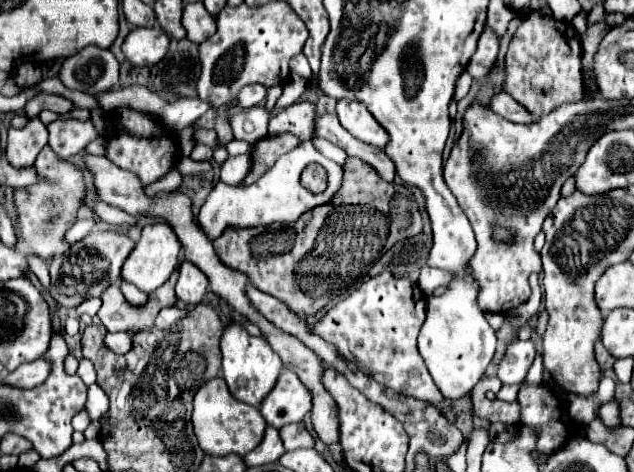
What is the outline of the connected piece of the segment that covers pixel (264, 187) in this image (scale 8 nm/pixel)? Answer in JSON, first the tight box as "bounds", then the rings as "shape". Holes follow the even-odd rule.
{"bounds":[197,141,343,239],"shape":[[[301,141],[293,151],[279,157],[277,163],[261,179],[257,179],[251,185],[231,187],[231,185],[219,181],[213,187],[213,191],[209,193],[205,205],[201,207],[197,221],[209,239],[217,239],[227,227],[257,227],[257,225],[271,225],[271,223],[279,223],[279,221],[281,223],[283,221],[295,221],[305,211],[319,207],[323,203],[331,203],[331,199],[339,193],[341,183],[343,183],[343,167],[337,165],[335,161],[327,159],[321,151],[317,151],[311,141]],[[309,163],[319,163],[329,173],[327,189],[319,195],[315,195],[315,193],[311,193],[299,185],[299,173]]]}

